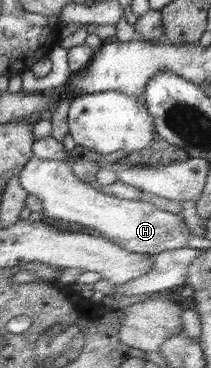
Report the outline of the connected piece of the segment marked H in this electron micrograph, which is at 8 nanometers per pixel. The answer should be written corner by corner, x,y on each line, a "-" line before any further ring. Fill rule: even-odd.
33,156
18,174
18,178
28,194
40,198
45,219
77,222
129,252
155,257
166,250
189,247
192,240
181,215
165,212
148,202
124,200
103,193
99,188
78,178
72,164
66,161

